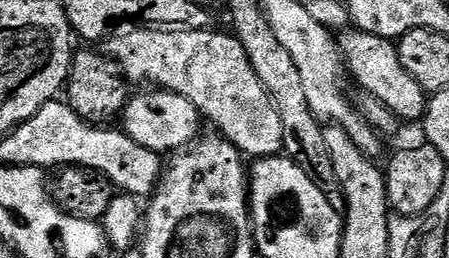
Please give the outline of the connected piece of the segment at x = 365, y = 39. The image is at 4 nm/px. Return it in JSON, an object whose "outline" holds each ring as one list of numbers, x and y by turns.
{"outline":[[346,31,341,34,340,48,347,68,369,96,380,99,403,122,421,122,426,116,428,91,406,70,398,54,397,44,391,38,361,31]]}

